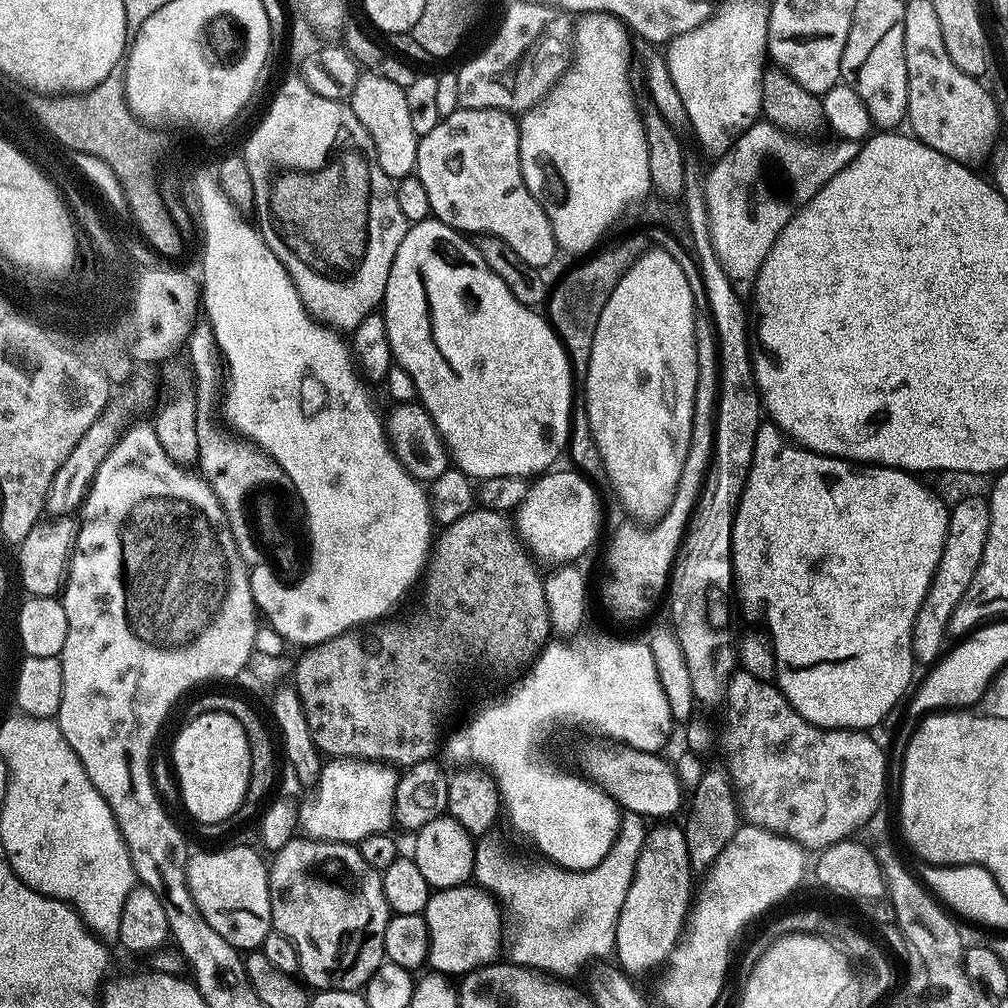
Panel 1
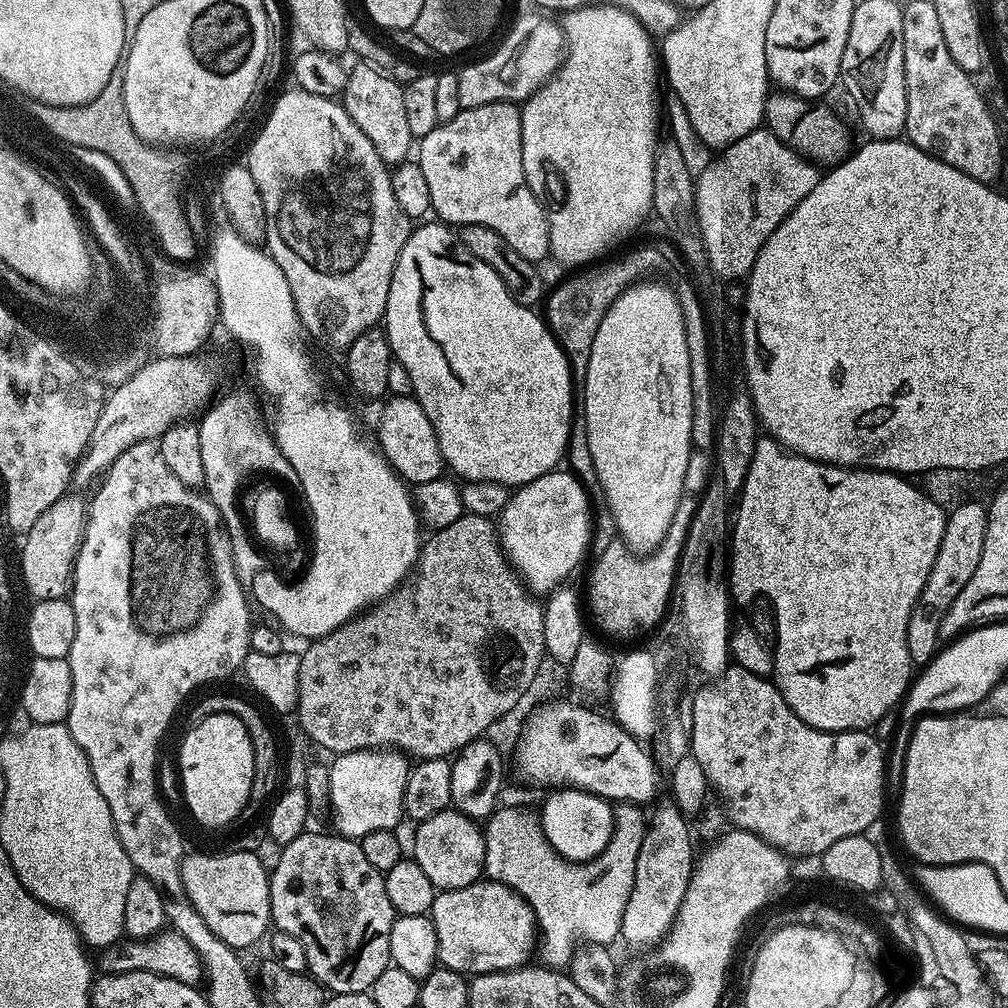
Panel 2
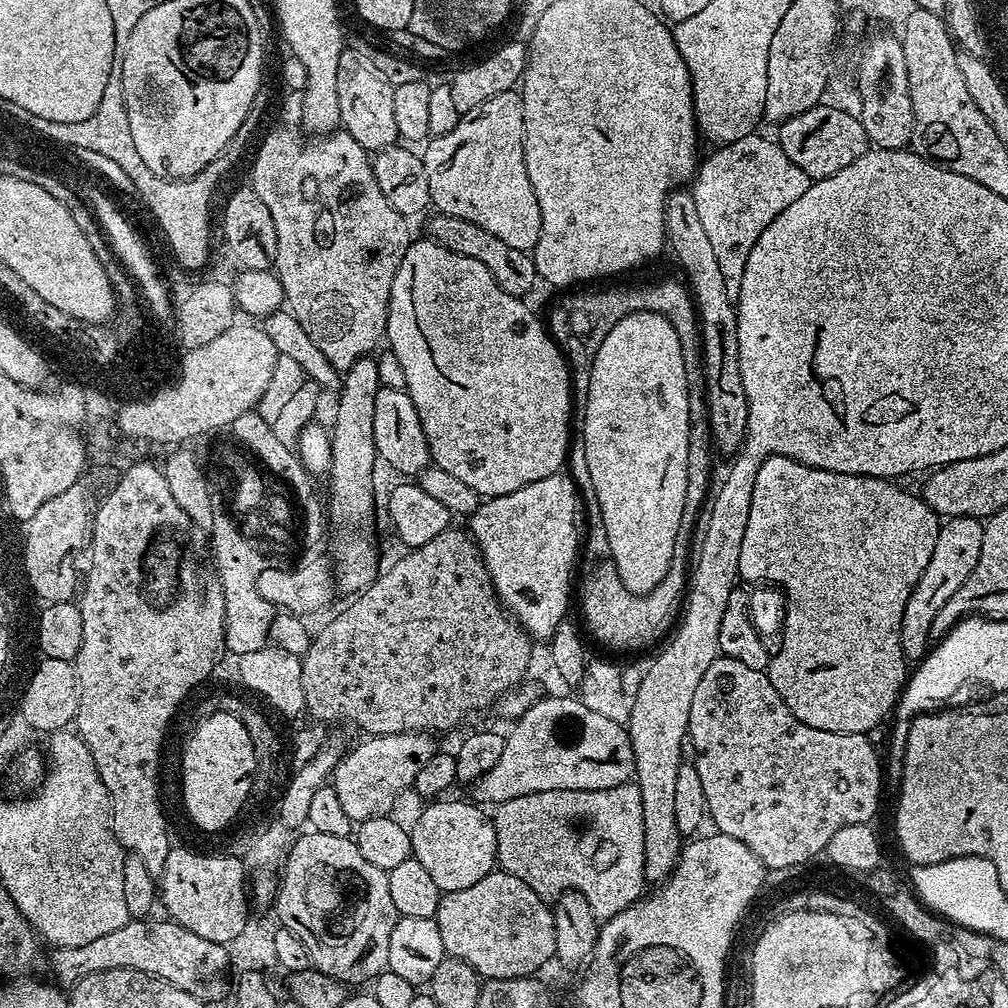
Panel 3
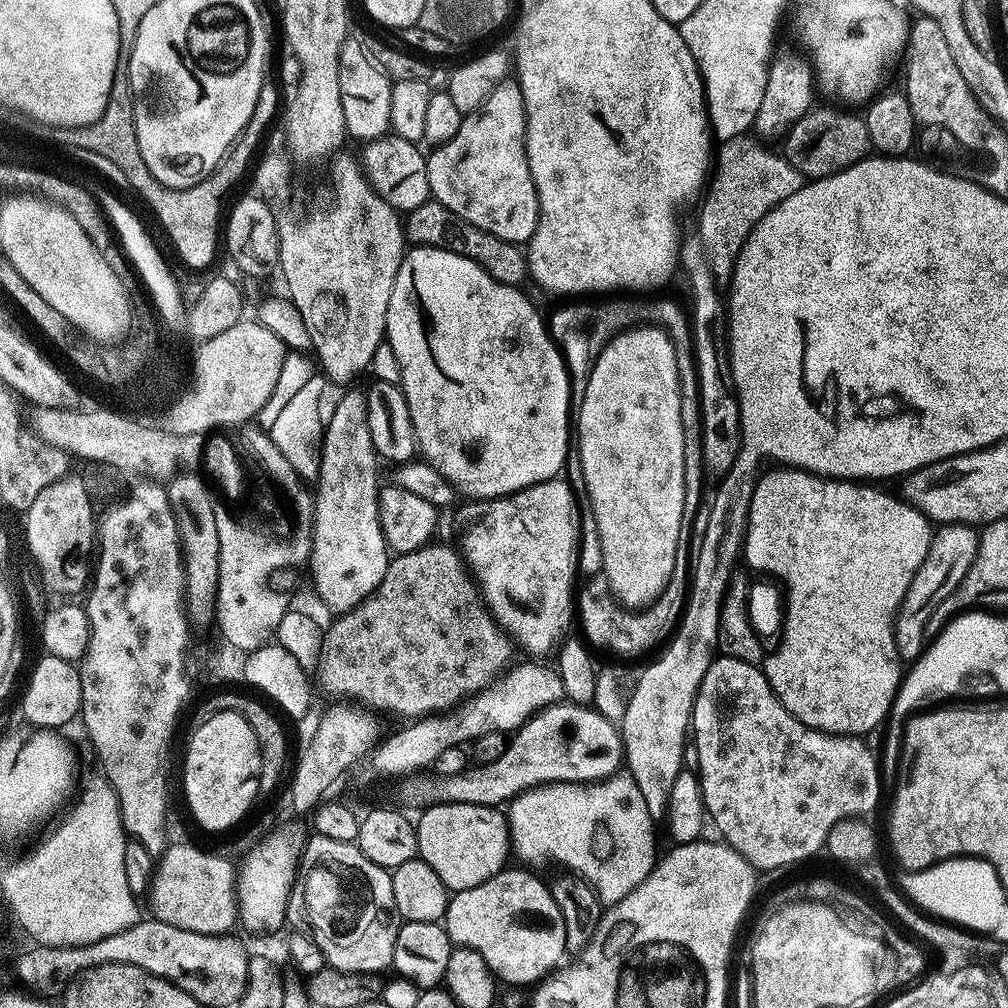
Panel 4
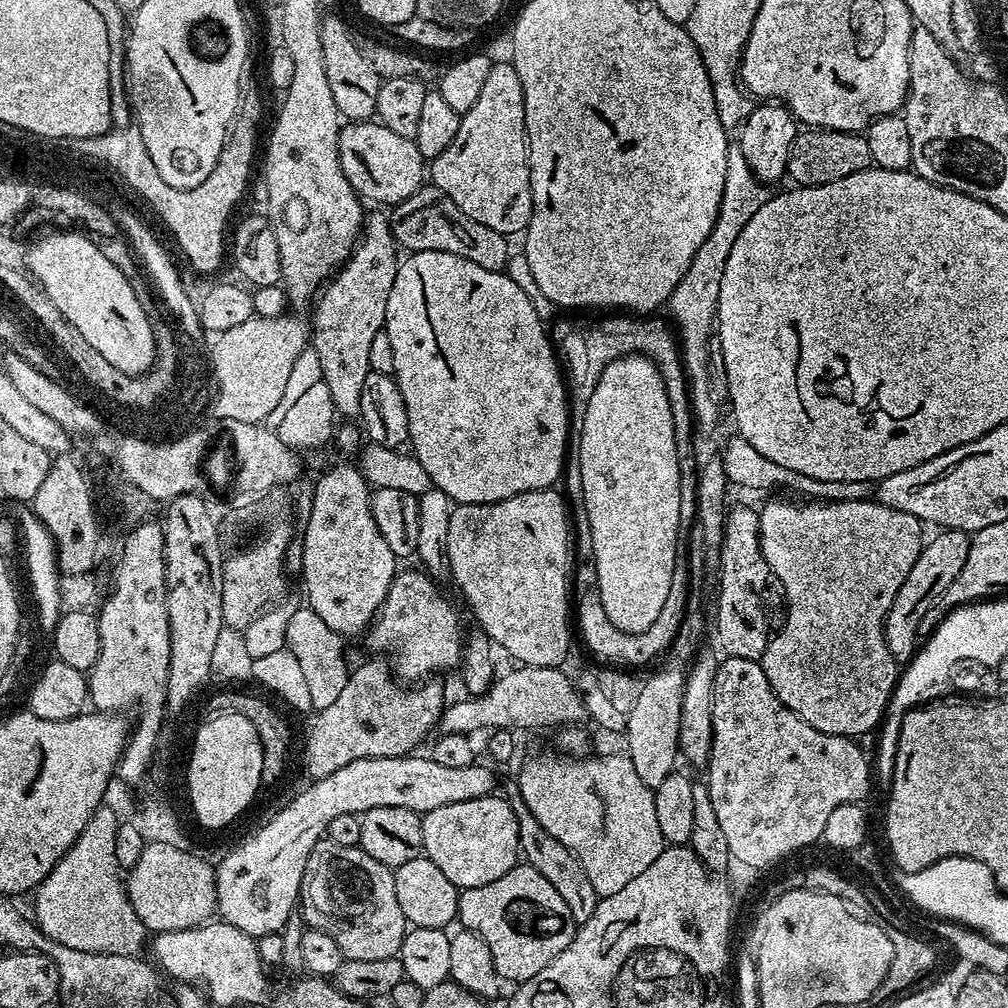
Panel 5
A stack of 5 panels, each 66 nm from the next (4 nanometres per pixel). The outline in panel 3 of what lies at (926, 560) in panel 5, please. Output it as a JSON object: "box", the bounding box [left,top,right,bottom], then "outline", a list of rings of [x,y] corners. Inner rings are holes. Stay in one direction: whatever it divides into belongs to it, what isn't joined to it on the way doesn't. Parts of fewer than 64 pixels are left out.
{"box":[900,516,984,662],"outline":[[[953,516],[945,519],[938,530],[938,542],[934,542],[934,554],[930,554],[930,562],[926,562],[926,570],[922,570],[922,578],[914,586],[910,598],[906,602],[906,610],[902,610],[900,623],[900,645],[905,661],[919,662],[930,651],[930,626],[934,617],[946,601],[954,595],[954,590],[970,578],[970,570],[978,566],[978,554],[982,554],[982,534],[984,525],[974,516]]]}

